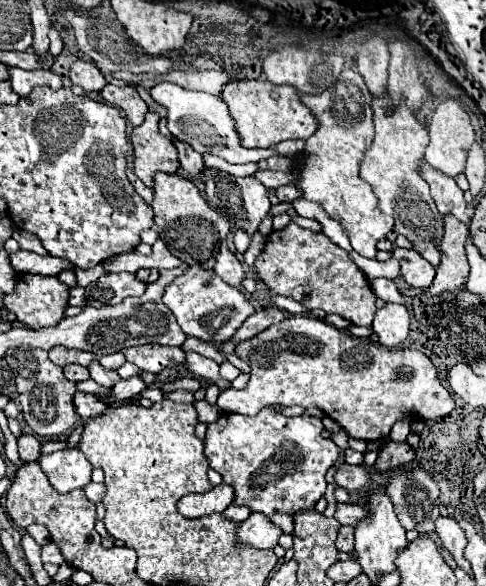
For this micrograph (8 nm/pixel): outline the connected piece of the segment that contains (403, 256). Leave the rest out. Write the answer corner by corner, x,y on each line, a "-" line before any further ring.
395,248
393,256
401,262
401,276
407,284
415,288
427,288
435,278
435,268
423,260
423,256
415,250

